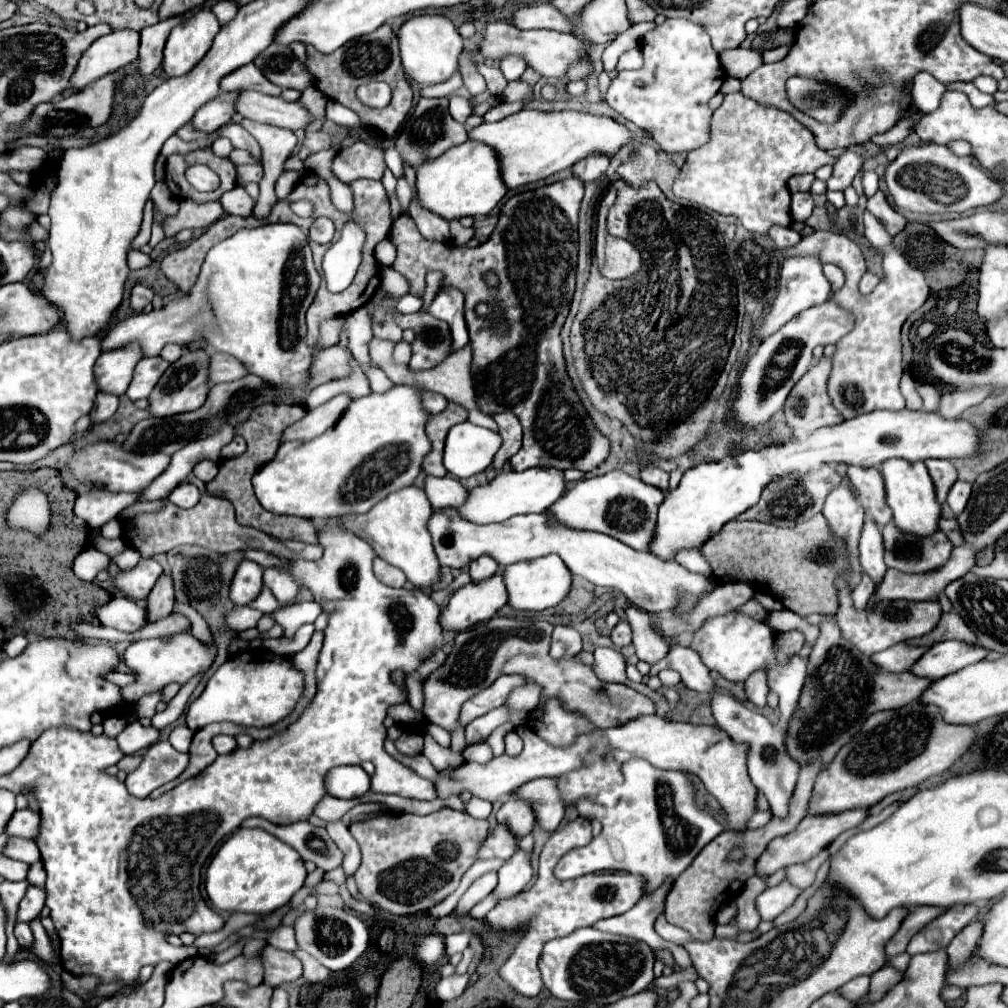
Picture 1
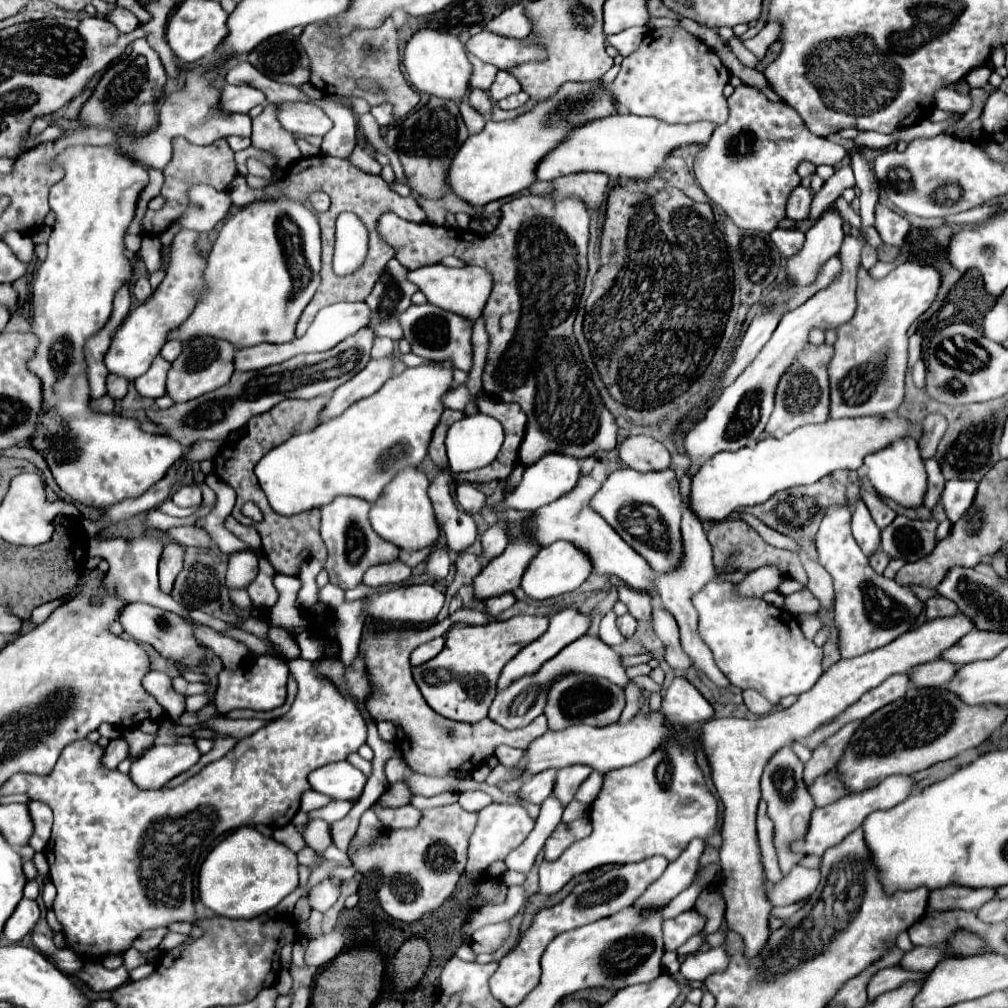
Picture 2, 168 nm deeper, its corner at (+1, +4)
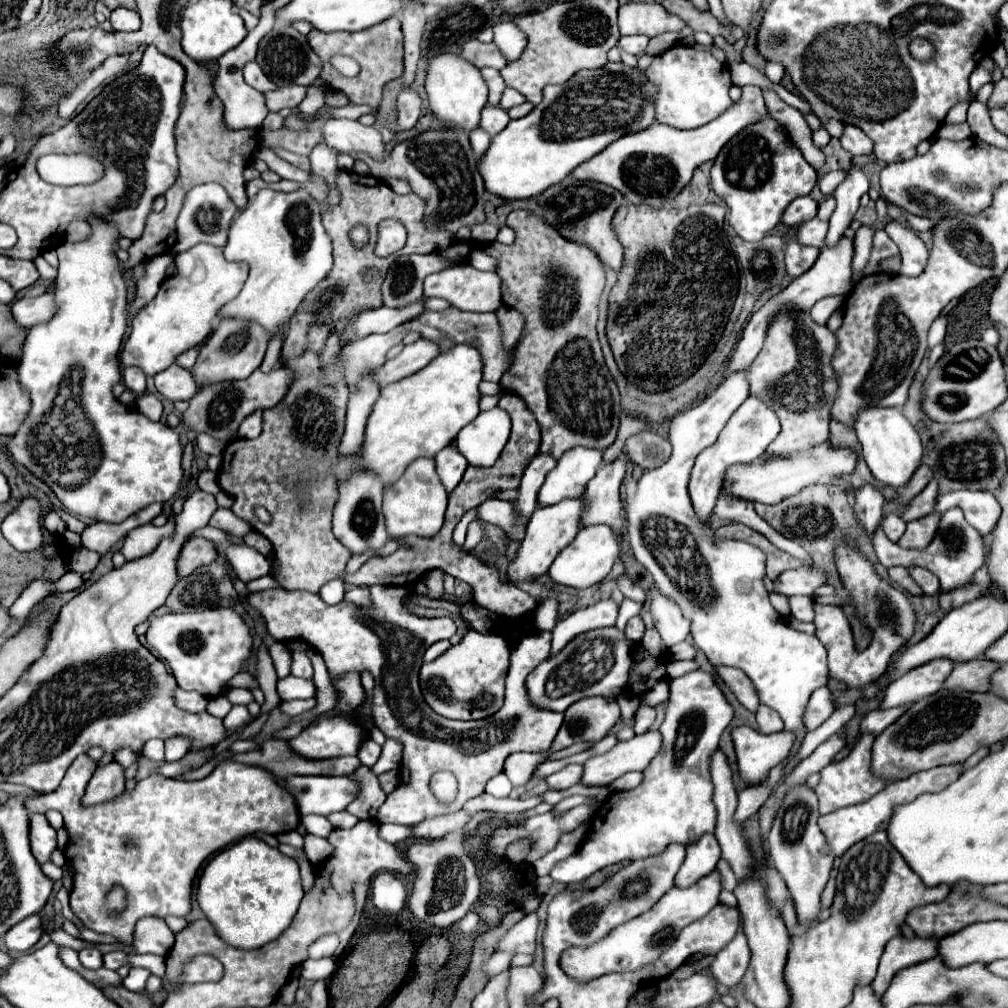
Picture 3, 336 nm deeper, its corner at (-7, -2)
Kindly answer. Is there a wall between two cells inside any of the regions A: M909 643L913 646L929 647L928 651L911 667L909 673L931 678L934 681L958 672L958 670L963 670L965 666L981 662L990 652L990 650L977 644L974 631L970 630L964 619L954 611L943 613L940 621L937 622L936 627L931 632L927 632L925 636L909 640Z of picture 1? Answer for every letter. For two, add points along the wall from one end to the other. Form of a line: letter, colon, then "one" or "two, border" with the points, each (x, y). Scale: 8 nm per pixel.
A: two, border (976, 643), (968, 644), (965, 641), (946, 639), (938, 641), (929, 647)

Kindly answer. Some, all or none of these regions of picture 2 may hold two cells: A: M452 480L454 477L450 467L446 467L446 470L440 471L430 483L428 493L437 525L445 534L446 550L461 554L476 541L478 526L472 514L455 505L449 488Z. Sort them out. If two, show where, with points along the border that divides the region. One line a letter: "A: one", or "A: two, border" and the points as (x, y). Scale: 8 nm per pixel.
A: one

